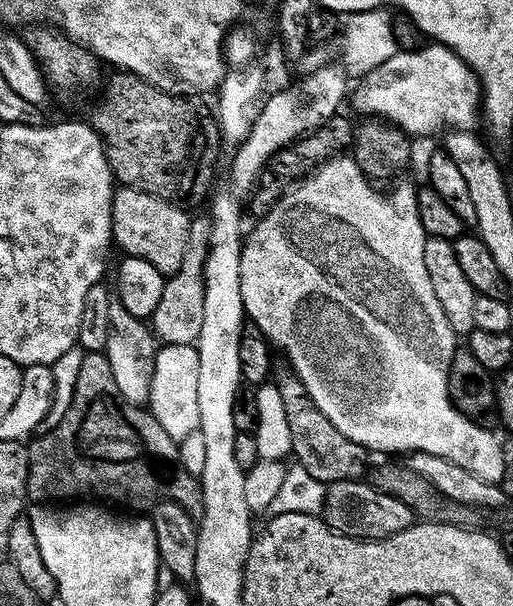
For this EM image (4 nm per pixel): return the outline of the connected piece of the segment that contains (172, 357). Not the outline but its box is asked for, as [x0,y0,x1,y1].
[147,344,200,439]

